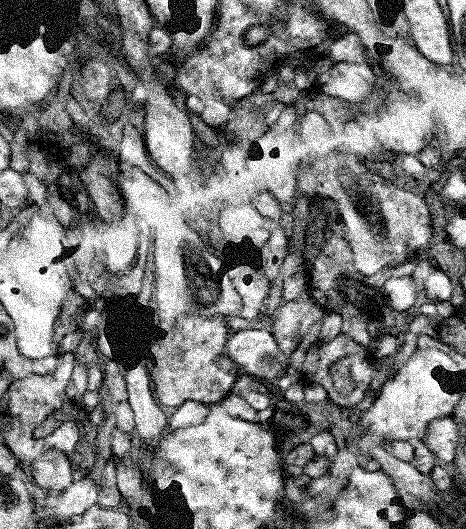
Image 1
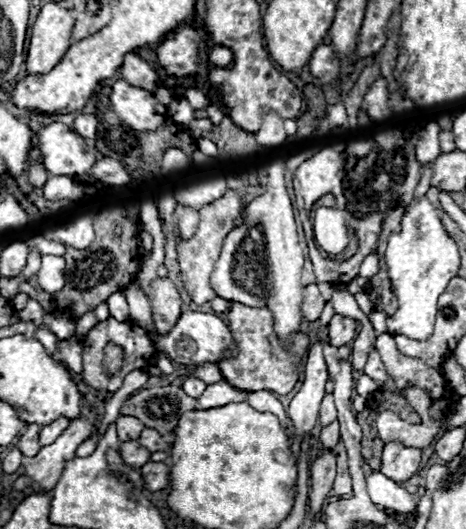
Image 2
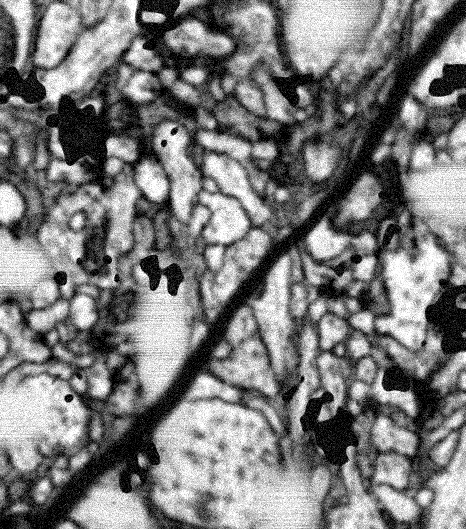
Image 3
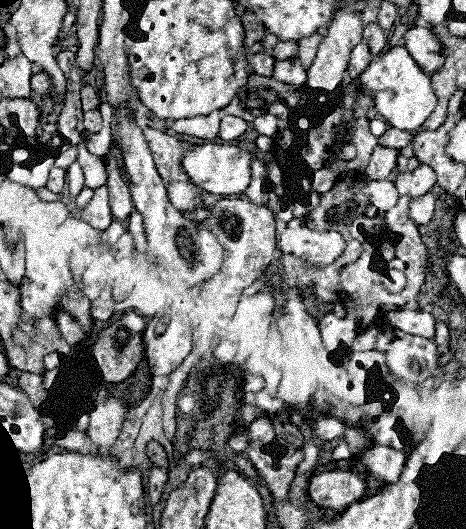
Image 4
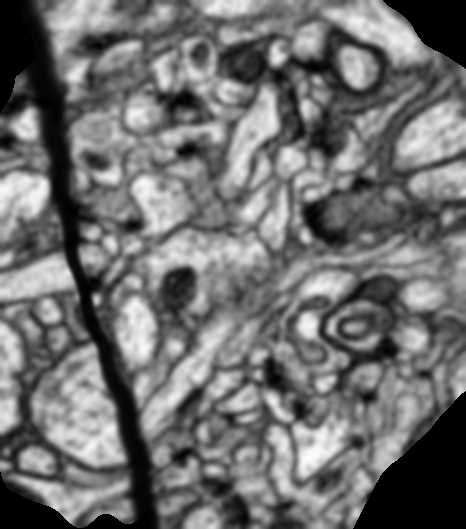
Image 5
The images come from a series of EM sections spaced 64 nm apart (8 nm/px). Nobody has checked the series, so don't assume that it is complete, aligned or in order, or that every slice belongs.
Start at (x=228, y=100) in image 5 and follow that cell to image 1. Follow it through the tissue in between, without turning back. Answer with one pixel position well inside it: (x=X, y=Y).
(x=365, y=146)

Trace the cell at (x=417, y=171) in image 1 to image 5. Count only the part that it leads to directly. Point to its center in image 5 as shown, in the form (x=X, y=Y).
(x=163, y=66)

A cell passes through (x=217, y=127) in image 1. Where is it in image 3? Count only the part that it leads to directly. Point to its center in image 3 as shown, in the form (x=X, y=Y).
(x=282, y=111)

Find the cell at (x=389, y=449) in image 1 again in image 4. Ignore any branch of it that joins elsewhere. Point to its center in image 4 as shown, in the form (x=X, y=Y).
(x=360, y=56)

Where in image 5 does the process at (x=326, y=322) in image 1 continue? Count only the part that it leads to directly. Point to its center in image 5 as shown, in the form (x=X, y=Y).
(x=93, y=232)

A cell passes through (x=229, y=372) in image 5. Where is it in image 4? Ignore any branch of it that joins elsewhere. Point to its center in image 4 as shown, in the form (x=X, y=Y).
(x=121, y=206)

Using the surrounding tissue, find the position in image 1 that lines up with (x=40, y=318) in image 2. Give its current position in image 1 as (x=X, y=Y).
(x=411, y=336)

